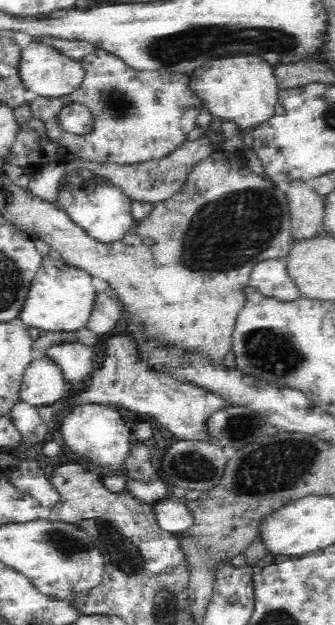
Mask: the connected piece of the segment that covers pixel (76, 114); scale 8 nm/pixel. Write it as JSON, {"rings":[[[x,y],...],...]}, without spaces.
{"rings":[[[65,103],[55,114],[54,124],[64,134],[87,134],[94,120],[88,108],[79,103]]]}

